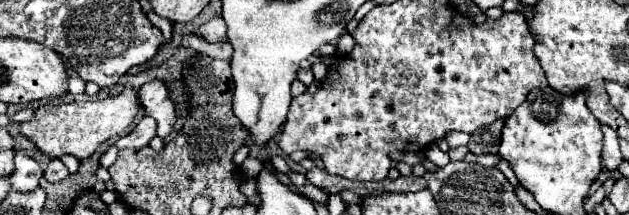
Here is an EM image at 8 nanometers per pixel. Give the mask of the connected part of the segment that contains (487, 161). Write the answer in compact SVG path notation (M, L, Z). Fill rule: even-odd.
M469 152L463 160L466 162L478 163L484 168L494 168L500 162L501 159L502 158L499 154L496 155L483 154L477 156Z

